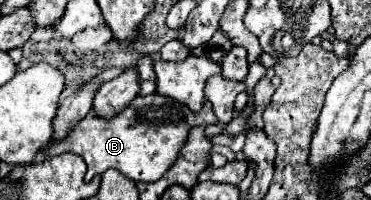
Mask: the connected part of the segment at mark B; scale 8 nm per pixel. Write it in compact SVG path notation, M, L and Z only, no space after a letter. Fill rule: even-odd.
M151 93L147 97L137 95L129 103L129 107L125 107L113 119L101 119L89 113L63 141L49 143L45 147L45 153L49 157L67 151L81 155L87 163L85 179L93 179L107 169L117 169L133 181L157 181L177 159L177 153L187 139L187 131L197 125L213 123L217 123L217 117L209 101L203 103L199 113L193 113L189 107L157 93Z

